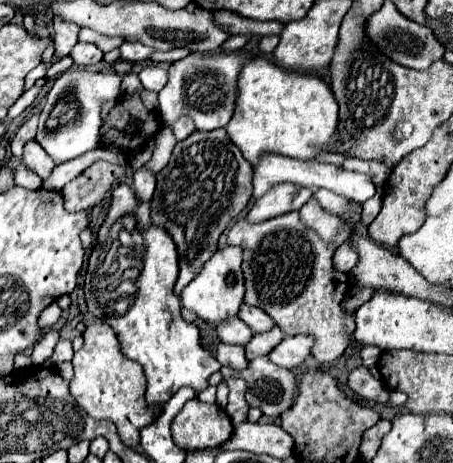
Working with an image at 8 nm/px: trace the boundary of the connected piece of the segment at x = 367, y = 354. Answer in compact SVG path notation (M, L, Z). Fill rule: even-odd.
M365 346L360 351L360 356L363 361L363 365L366 367L376 366L379 358L382 354L382 350L376 346Z

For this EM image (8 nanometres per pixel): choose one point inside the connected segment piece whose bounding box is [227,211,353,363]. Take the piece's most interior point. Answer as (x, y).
(300, 292)

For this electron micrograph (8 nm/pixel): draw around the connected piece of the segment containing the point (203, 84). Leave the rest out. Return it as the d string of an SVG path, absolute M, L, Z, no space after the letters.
M215 51L215 53L191 53L169 65L169 81L159 91L159 115L163 121L173 125L181 117L189 117L197 131L213 131L225 127L235 111L235 101L239 95L237 79L245 67L247 57L239 51Z

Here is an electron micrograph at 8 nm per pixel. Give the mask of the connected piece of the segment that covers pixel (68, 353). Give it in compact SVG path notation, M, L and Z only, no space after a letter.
M59 341L55 351L53 351L53 361L55 363L61 363L61 361L71 361L73 357L73 347L71 347L71 341Z

